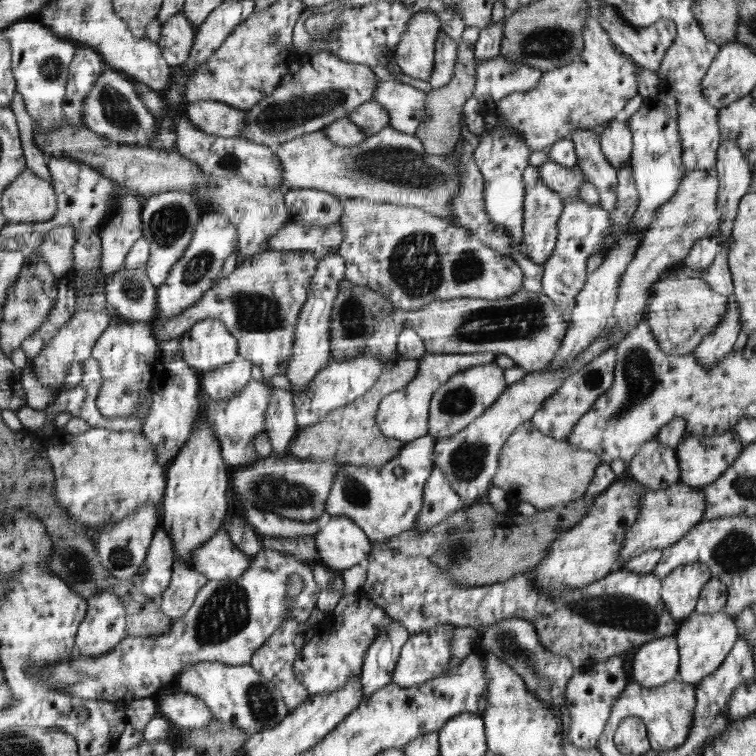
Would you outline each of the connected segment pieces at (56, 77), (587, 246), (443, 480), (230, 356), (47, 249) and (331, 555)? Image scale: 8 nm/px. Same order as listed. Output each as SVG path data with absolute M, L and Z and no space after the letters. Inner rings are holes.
M37 19L18 20L3 30L11 50L11 71L26 112L43 130L56 130L65 123L62 106L67 91L69 66L78 44L55 35Z
M578 196L565 198L565 200L566 207L558 222L556 250L542 266L544 278L541 283L544 295L552 298L554 305L558 306L558 311L570 318L571 311L576 305L576 297L584 288L587 279L587 260L593 254L606 254L603 242L611 224L610 213L599 204L589 206Z
M440 467L432 471L423 495L425 504L423 510L419 512L417 524L412 528L415 531L436 526L458 509L464 508L461 497L451 487L446 473Z
M210 318L200 320L182 336L180 352L184 362L199 374L216 371L224 365L234 363L234 359L240 354L237 350L237 338L229 328L226 328L220 320Z
M72 225L54 226L43 238L42 244L35 251L45 258L53 275L67 277L73 265L73 248L77 243L77 230Z
M347 516L325 518L315 536L322 563L331 572L356 566L374 547L366 532Z

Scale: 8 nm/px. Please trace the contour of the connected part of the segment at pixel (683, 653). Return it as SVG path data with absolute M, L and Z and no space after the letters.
M695 610L689 618L680 621L680 627L675 635L680 649L680 673L677 680L686 684L698 684L707 676L713 674L722 663L726 655L733 650L734 643L740 638L740 629L734 618L724 612L714 614L698 614Z

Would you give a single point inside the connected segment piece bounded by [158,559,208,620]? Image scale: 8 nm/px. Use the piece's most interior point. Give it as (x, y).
(176, 601)

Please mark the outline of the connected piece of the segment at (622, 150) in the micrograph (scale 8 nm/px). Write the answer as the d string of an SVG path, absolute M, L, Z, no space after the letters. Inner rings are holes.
M616 117L604 124L599 143L606 160L617 170L628 165L633 152L633 132L628 120Z

